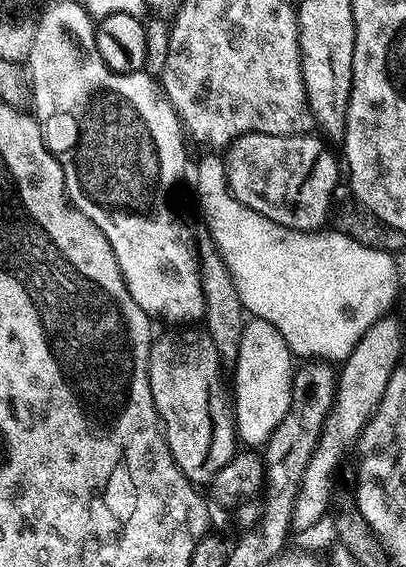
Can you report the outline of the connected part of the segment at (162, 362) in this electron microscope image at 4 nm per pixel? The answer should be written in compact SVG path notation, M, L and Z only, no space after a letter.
M168 330L165 336L157 335L152 341L148 359L148 377L150 390L154 398L156 415L162 425L164 439L172 451L172 457L180 472L197 486L207 485L232 461L238 451L238 437L234 427L234 416L230 411L230 400L224 397L224 388L220 385L220 368L222 361L214 342L203 331Z

